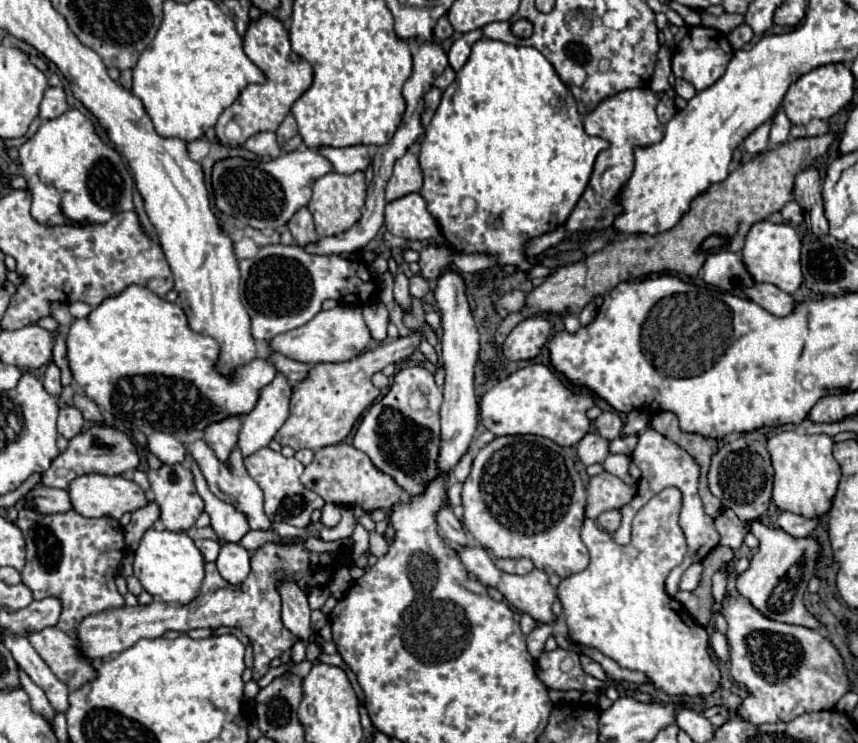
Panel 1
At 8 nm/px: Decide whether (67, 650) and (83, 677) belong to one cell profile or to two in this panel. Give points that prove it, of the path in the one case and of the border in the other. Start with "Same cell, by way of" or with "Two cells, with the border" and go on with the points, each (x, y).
Same cell, by way of (77, 662)

